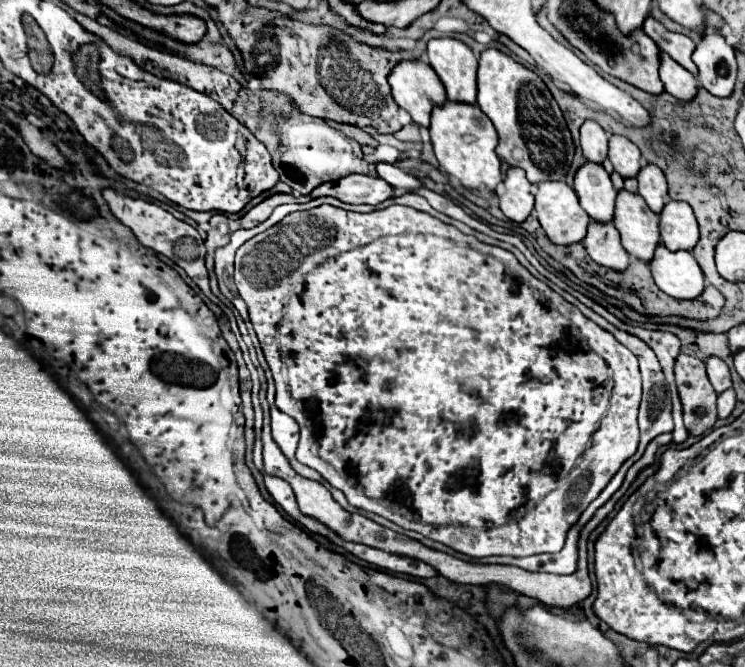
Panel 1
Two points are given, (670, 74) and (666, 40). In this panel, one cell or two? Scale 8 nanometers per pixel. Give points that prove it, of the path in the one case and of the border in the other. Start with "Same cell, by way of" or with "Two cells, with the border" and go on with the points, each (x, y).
Two cells, with the border (660, 50), (663, 50), (664, 54), (669, 54), (680, 66), (685, 67), (687, 71), (690, 71), (697, 77)

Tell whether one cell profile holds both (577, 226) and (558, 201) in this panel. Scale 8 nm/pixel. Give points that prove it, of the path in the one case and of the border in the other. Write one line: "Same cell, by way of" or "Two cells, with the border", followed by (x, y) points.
Same cell, by way of (562, 216)

